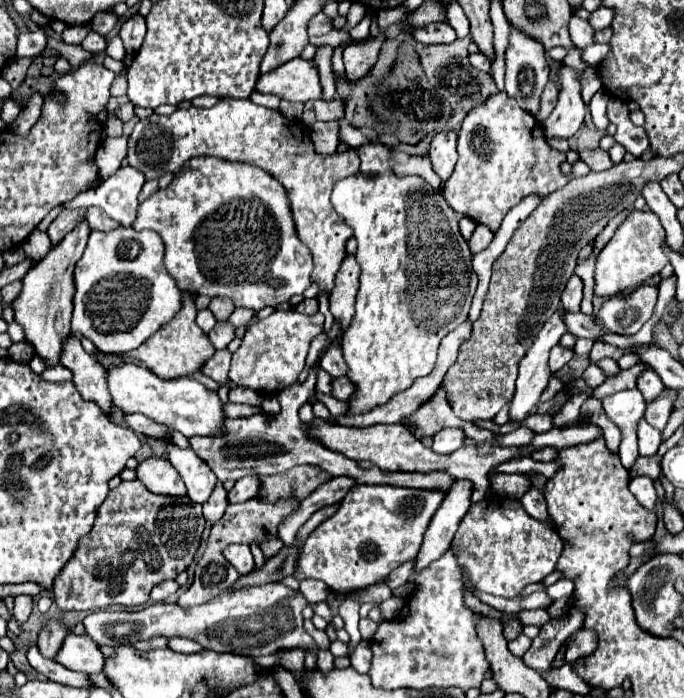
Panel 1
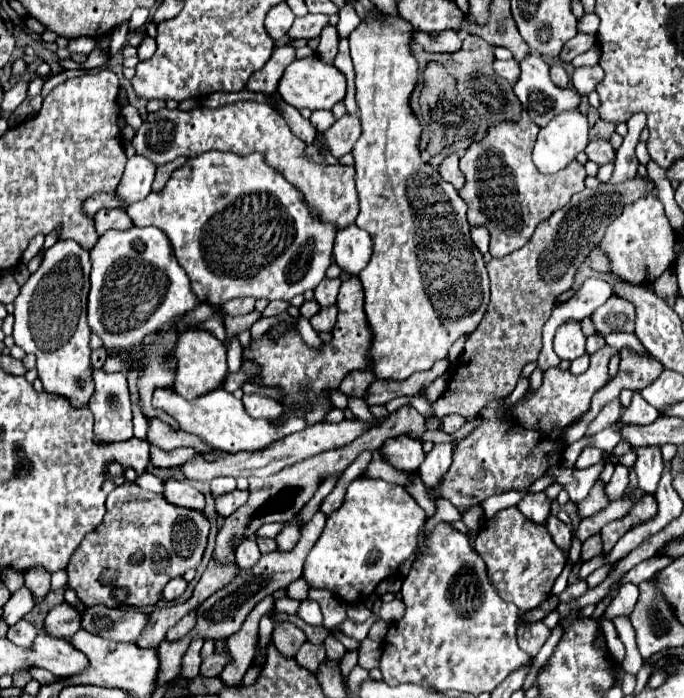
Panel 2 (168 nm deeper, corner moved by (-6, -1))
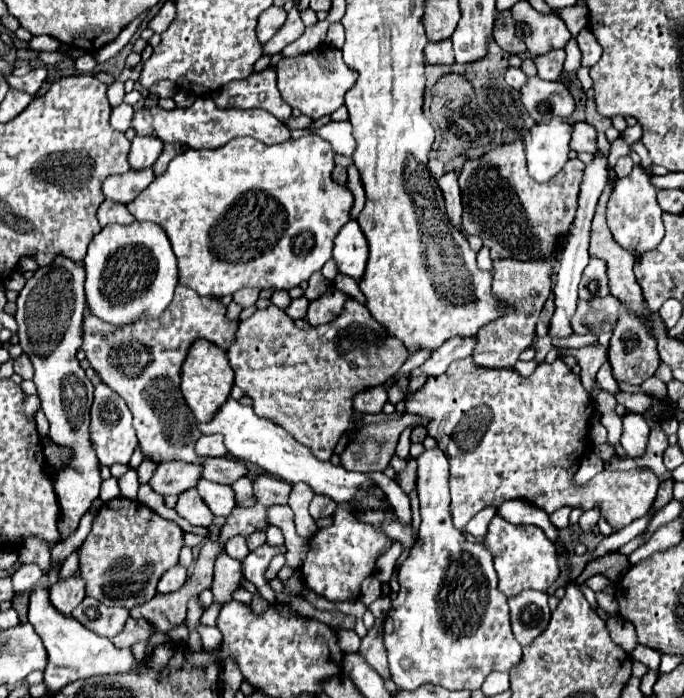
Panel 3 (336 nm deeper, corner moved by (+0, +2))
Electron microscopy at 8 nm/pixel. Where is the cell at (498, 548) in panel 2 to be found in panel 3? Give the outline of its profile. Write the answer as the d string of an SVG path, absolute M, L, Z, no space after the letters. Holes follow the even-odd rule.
M494 516L488 526L488 536L484 544L494 556L494 568L500 578L498 588L506 596L514 596L530 588L546 592L560 576L556 546L546 538L546 534L538 526L514 526L502 520L500 516Z

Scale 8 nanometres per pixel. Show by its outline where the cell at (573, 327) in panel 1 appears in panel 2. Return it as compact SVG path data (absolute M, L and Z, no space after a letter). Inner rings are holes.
M608 333L608 335L602 335L602 337L604 337L606 345L614 347L616 351L632 349L632 353L640 353L640 357L648 355L648 351L640 345L640 339L634 333Z

